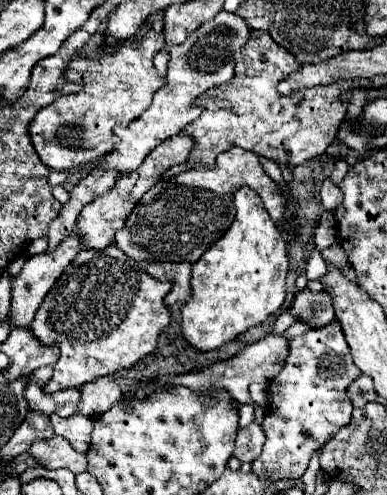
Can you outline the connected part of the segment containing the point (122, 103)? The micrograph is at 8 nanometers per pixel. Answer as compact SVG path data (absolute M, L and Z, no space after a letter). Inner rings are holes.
M152 28L144 38L132 40L122 48L98 54L92 60L72 60L62 74L62 82L80 82L82 90L72 96L60 96L42 108L30 122L28 134L40 160L54 170L82 168L98 162L114 146L112 128L116 124L130 124L146 106L154 90L164 86L164 78L156 74L152 58L162 48L162 30Z

